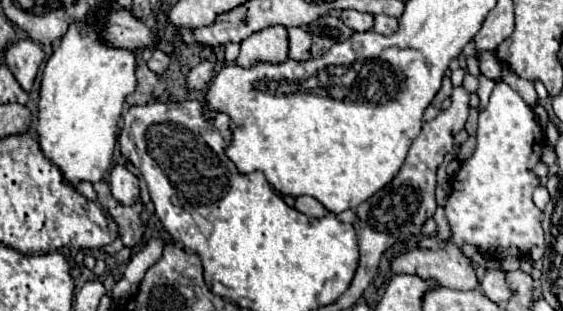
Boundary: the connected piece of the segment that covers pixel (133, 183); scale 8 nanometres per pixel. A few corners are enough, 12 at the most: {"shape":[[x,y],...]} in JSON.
{"shape":[[122,164],[110,172],[112,196],[138,202],[138,178]]}

